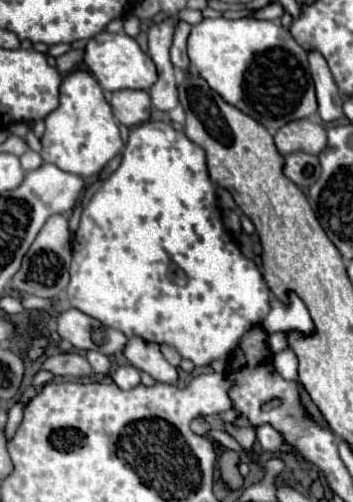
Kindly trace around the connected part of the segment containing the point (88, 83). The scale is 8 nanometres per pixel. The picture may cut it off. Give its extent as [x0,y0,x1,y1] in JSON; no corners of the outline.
[40,71,122,177]

